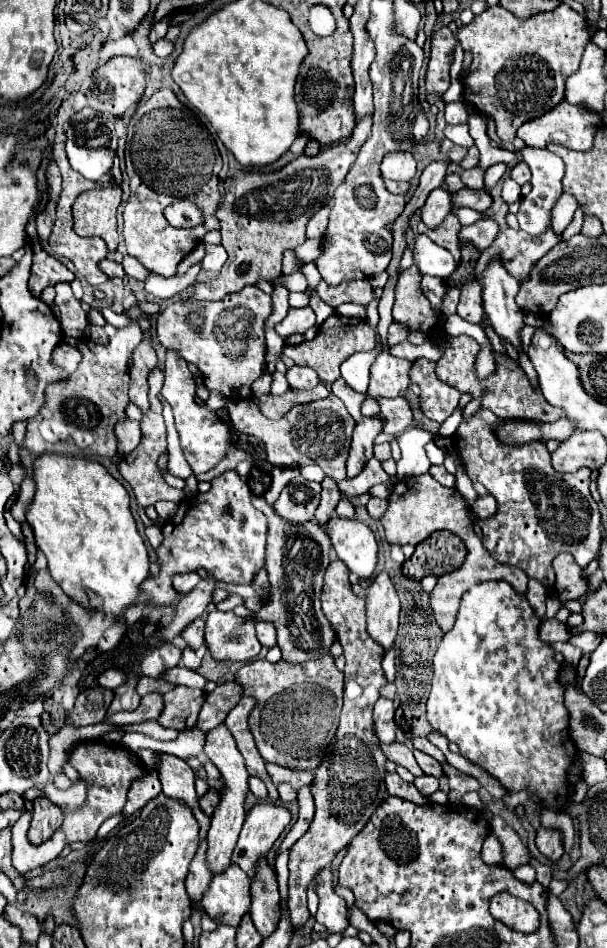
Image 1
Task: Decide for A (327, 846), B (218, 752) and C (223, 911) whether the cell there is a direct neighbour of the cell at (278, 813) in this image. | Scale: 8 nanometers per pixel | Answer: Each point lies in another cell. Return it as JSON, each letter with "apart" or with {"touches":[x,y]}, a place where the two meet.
{"A":"apart","B":{"touches":[241,828]},"C":{"touches":[241,869]}}

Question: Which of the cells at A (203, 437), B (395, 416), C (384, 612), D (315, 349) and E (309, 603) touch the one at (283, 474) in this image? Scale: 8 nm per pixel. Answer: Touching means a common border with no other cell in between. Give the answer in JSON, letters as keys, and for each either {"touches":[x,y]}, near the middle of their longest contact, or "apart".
{"A":"apart","B":"apart","C":"apart","D":"apart","E":{"touches":[266,500]}}

